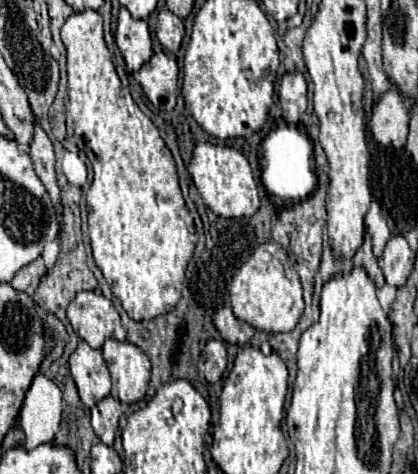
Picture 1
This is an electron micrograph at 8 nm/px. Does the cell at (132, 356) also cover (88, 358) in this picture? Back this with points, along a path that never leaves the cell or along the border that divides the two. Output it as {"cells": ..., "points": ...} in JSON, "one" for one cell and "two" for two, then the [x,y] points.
{"cells":"two","points":[[101,350],[104,356],[104,361],[106,361],[106,365],[108,366],[108,371],[110,372],[112,382],[111,395]]}

